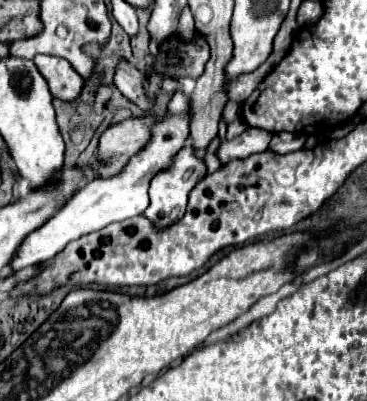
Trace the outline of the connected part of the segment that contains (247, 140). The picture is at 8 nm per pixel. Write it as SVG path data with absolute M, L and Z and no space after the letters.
M248 128L234 140L222 140L216 150L216 156L218 156L220 164L228 164L230 160L244 160L252 154L266 150L270 138L272 138L272 134L268 134L266 130Z

